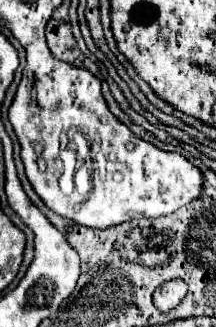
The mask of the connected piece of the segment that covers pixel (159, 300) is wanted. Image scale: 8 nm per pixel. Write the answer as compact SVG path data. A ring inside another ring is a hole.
M172 279L164 285L160 285L154 293L154 305L158 311L172 311L174 307L178 307L178 303L184 299L188 285L182 279Z

